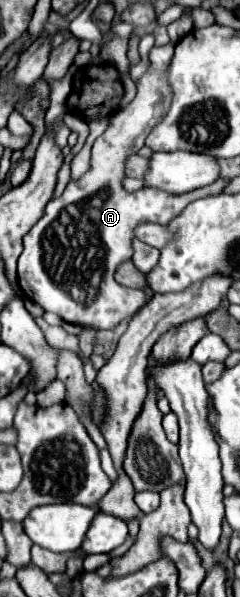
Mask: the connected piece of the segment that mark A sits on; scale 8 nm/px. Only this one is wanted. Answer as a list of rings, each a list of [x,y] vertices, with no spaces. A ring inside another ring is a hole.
[[[174,42],[150,50],[146,74],[134,82],[134,100],[118,110],[104,134],[96,138],[90,152],[90,170],[78,180],[70,180],[58,200],[48,202],[44,216],[24,238],[24,252],[18,258],[18,286],[24,296],[40,304],[46,312],[58,314],[64,322],[104,330],[104,322],[120,322],[140,310],[148,302],[146,294],[120,286],[114,280],[114,272],[124,260],[132,258],[134,230],[142,222],[168,224],[190,204],[186,196],[174,196],[162,190],[128,192],[122,186],[126,158],[144,146],[150,130],[162,122],[170,108],[172,94],[170,82],[166,82],[166,70],[172,56]]]

